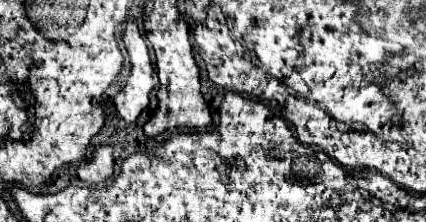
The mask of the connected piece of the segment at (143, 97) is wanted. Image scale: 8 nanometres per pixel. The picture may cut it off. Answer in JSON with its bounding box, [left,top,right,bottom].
[114,21,154,123]

